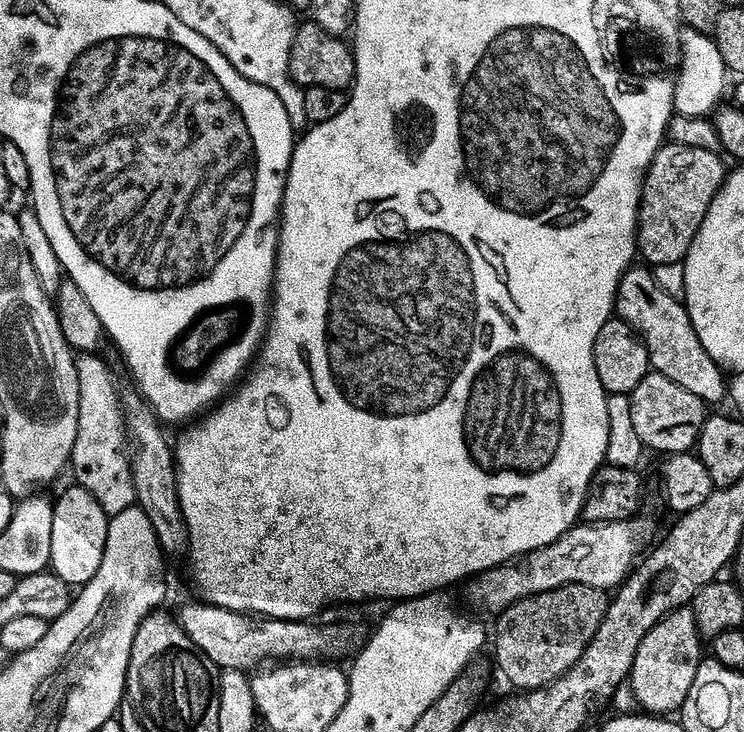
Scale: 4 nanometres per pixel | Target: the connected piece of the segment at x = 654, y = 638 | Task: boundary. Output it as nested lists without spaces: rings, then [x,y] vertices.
[[[692,606],[674,609],[650,630],[637,652],[630,677],[636,700],[644,707],[641,709],[645,713],[676,714],[672,712],[689,703],[690,686],[694,686],[702,659],[700,643],[700,627],[696,621],[695,607]]]

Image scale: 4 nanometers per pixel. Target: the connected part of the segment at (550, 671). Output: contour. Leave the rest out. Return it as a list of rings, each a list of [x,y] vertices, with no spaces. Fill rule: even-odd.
[[[584,582],[568,584],[552,591],[543,590],[535,596],[526,597],[501,612],[496,621],[496,660],[500,668],[520,687],[520,690],[548,688],[554,682],[567,676],[583,661],[588,652],[588,644],[595,637],[606,618],[609,597],[599,588],[590,588]]]

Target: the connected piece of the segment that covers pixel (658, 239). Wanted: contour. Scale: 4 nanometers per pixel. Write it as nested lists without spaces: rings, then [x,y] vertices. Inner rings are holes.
[[[665,143],[658,157],[658,198],[638,198],[638,252],[656,268],[683,265],[688,251],[726,179],[726,167],[708,148]]]

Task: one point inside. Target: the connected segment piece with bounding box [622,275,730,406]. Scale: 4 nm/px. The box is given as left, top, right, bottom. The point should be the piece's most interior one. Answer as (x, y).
(655, 314)

